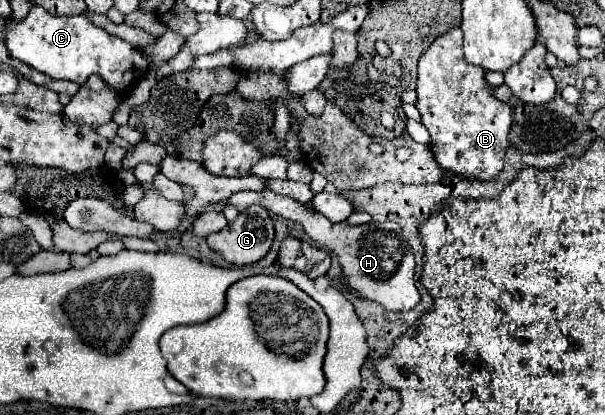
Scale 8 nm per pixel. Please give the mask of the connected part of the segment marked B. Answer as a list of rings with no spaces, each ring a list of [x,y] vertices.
[[[459,26],[441,34],[429,50],[419,60],[419,80],[417,80],[417,108],[421,112],[423,124],[431,134],[431,150],[445,170],[451,170],[465,178],[491,180],[503,168],[503,156],[509,148],[509,130],[511,130],[511,108],[497,100],[491,92],[491,86],[485,80],[485,72],[479,66],[465,62],[463,56],[463,32]]]

